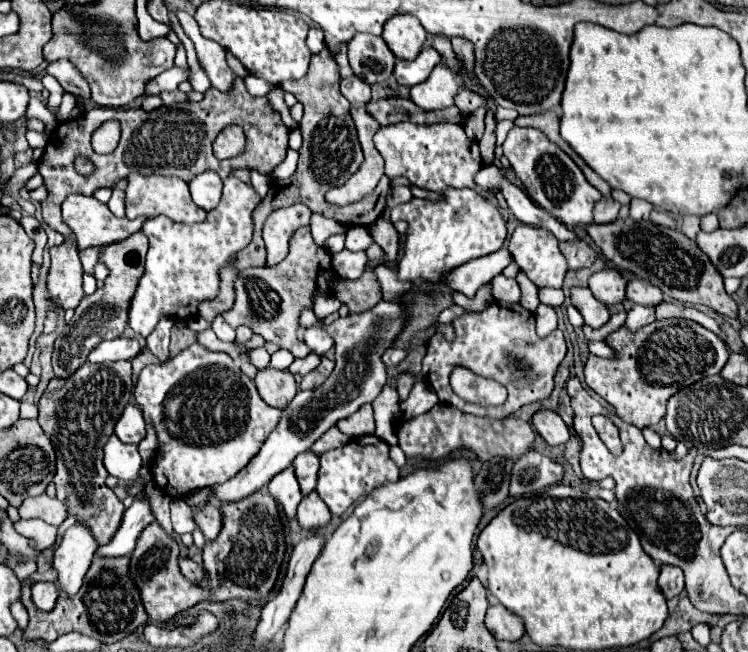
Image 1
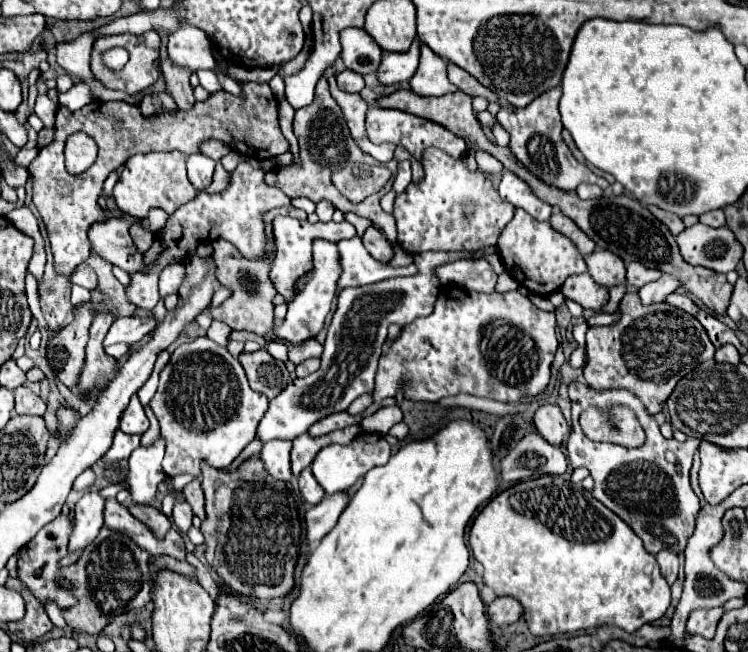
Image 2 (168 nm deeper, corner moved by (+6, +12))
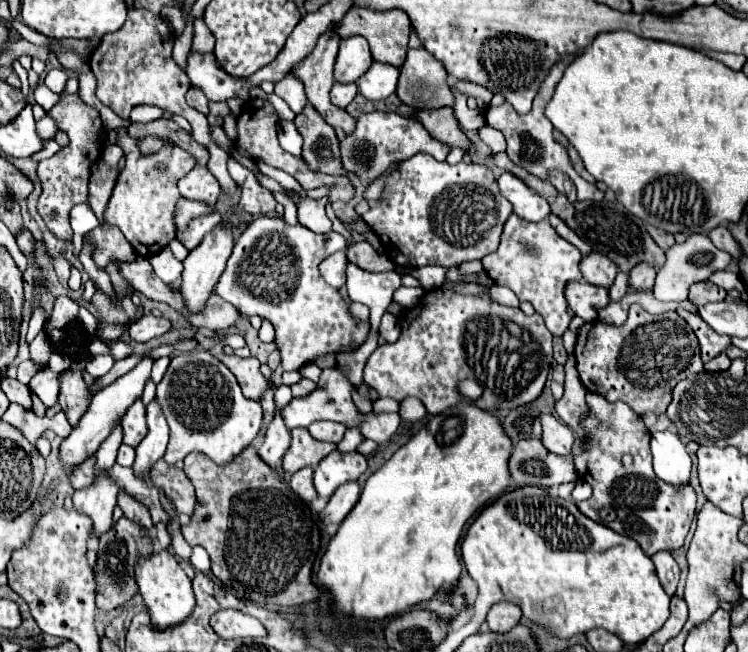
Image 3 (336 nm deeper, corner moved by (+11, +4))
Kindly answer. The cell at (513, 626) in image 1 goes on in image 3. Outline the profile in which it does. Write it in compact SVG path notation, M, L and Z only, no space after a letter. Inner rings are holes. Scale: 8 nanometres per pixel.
M500 602L494 604L486 616L486 622L492 632L508 632L512 630L522 618L522 612L516 604L512 602Z

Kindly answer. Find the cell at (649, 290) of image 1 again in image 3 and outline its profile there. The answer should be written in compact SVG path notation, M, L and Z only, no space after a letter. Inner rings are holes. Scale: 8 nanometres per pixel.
M638 264L636 268L630 270L628 286L632 290L652 290L656 278L656 270L650 264Z

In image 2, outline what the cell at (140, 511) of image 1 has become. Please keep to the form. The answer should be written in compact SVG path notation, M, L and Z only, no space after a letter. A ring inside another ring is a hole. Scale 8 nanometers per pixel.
M159 438L151 446L135 448L129 456L127 482L137 504L149 504L149 500L157 494L157 486L165 478L165 472L161 468L163 452L165 440Z

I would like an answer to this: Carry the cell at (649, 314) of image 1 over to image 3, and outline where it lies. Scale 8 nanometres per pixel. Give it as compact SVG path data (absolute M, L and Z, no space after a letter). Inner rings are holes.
M692 234L684 244L674 244L666 250L666 264L656 274L654 298L660 302L682 302L688 298L688 288L694 282L708 280L714 272L726 270L730 262L732 256L728 256L728 252L724 250L718 250L706 234Z

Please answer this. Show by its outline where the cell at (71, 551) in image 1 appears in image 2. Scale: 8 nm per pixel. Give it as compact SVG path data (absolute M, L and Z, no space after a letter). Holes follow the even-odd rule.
M87 490L75 506L75 526L69 542L69 552L83 550L93 542L103 528L103 508L105 498L97 490Z

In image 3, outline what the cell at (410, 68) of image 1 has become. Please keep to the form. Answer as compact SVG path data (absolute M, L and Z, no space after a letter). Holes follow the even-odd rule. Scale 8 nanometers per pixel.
M374 62L370 70L358 80L358 90L368 100L384 100L396 92L398 76L400 72L396 66Z

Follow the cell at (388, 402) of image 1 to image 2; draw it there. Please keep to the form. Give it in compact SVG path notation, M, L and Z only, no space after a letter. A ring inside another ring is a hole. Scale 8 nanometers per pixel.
M443 286L433 312L427 318L417 318L389 344L389 350L379 358L375 374L373 400L381 402L395 396L403 388L403 396L415 402L437 402L459 392L473 396L491 396L499 402L517 402L523 396L533 398L549 384L549 368L559 346L555 338L555 312L543 312L517 290L505 294L471 292L457 286Z

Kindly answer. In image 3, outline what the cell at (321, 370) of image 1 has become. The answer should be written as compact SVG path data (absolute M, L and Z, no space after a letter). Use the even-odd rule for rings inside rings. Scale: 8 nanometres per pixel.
M302 378L300 382L292 384L292 394L294 394L294 396L306 396L306 394L310 394L314 388L316 388L316 384L314 384L312 380Z

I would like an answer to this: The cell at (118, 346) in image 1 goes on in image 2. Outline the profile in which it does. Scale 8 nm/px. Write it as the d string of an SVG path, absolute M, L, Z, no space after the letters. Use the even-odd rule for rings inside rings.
M129 316L129 318L117 318L113 328L103 340L104 347L125 342L133 344L139 342L143 336L151 334L155 330L155 318L153 316Z

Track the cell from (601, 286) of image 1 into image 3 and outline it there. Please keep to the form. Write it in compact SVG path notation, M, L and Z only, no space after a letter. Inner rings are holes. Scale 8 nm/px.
M590 252L588 256L582 258L580 272L588 284L610 288L618 274L618 266L600 252Z

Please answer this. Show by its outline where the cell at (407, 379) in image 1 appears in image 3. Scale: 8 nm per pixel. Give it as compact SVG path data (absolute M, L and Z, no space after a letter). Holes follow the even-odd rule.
M314 422L308 426L308 432L322 442L334 442L338 444L344 438L346 426L340 422Z

